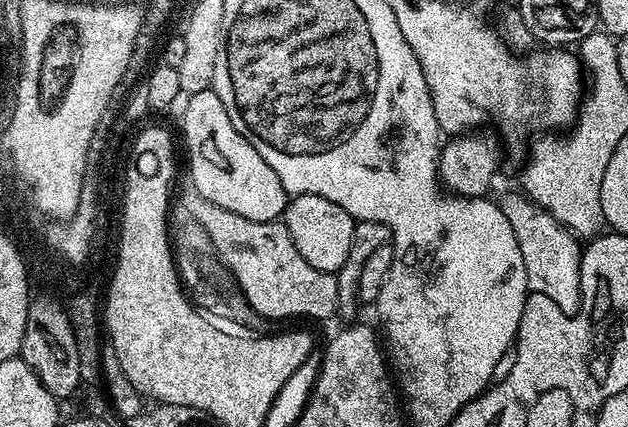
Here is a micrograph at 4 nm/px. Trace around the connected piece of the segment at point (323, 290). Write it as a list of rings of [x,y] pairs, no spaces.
[[[192,196],[185,202],[188,217],[199,223],[207,232],[217,255],[225,262],[226,268],[233,273],[239,288],[247,296],[251,308],[266,320],[272,318],[329,318],[338,313],[336,277],[319,268],[311,268],[303,256],[299,256],[299,248],[291,240],[284,221],[256,222],[247,220],[247,216],[239,216],[235,212],[227,212],[227,208],[219,208],[219,204],[211,204],[211,200],[200,196]]]

